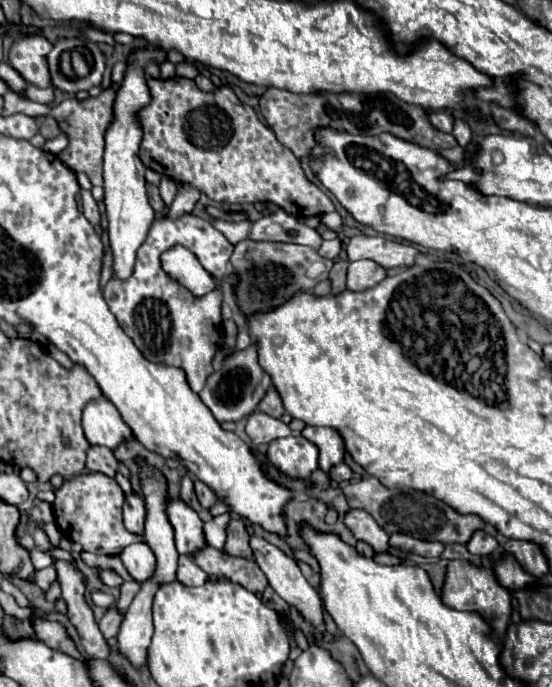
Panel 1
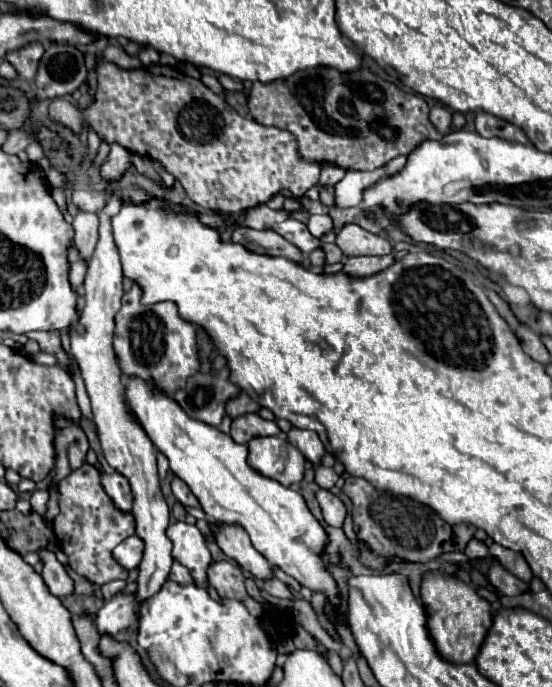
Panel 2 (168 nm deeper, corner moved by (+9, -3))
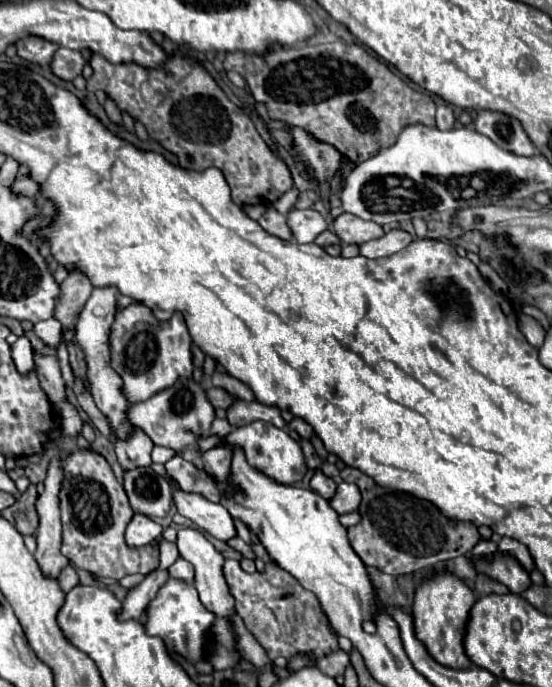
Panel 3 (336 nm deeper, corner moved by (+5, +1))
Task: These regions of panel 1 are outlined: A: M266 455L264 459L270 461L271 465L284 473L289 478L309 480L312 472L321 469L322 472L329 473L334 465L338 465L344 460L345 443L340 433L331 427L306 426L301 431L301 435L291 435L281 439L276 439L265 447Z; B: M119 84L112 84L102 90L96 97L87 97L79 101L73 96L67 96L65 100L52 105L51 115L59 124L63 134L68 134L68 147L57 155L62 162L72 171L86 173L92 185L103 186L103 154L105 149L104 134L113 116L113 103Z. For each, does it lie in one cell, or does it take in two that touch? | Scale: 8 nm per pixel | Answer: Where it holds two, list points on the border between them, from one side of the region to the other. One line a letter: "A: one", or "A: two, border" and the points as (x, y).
A: two, border (300, 435), (307, 438), (318, 450), (317, 463), (319, 467)
B: one

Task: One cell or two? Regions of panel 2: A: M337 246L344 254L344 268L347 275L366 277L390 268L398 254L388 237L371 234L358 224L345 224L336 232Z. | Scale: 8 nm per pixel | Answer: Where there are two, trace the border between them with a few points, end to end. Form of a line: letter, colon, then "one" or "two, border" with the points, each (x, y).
A: two, border (393, 250), (382, 255), (353, 255), (345, 258)

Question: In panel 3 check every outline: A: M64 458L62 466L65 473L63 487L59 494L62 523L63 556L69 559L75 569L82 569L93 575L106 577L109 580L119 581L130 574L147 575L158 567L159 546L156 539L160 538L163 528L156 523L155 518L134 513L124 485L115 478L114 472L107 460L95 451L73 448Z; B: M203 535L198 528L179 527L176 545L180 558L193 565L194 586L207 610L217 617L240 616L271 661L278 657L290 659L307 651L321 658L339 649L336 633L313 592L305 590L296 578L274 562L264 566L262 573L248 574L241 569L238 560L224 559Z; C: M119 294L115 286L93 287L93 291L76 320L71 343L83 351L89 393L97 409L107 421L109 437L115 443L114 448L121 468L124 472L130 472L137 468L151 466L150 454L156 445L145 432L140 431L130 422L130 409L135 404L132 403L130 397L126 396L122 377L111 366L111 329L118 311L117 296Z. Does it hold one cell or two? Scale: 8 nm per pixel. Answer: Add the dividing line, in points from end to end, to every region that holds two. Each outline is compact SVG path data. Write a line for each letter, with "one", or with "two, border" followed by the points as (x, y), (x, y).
A: two, border (134, 513), (124, 532), (123, 537), (126, 544), (129, 547), (140, 547), (155, 541)
B: two, border (225, 559), (221, 571), (233, 599), (233, 607), (236, 614)
C: two, border (134, 427), (133, 434), (128, 439), (114, 442)

